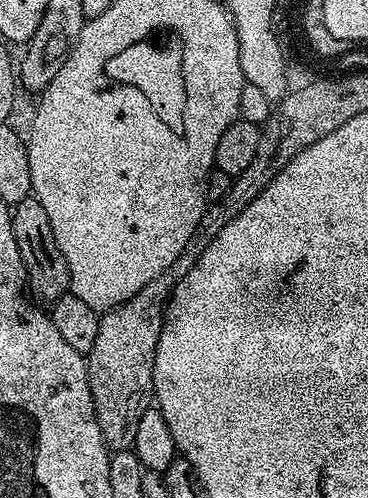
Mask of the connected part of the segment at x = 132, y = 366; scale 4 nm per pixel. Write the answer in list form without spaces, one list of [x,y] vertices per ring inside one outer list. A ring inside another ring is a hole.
[[[183,259],[175,260],[171,266],[158,278],[146,282],[134,298],[122,302],[116,308],[110,308],[100,316],[98,326],[98,338],[94,338],[94,346],[86,354],[88,362],[88,381],[90,382],[90,394],[94,398],[94,410],[98,418],[98,426],[102,430],[104,443],[112,452],[129,451],[134,442],[134,433],[138,431],[138,422],[142,414],[153,407],[154,393],[152,383],[154,382],[154,354],[158,350],[158,338],[162,334],[164,325],[164,313],[168,311],[168,302],[172,298],[172,289],[177,282],[188,276],[188,268]]]

